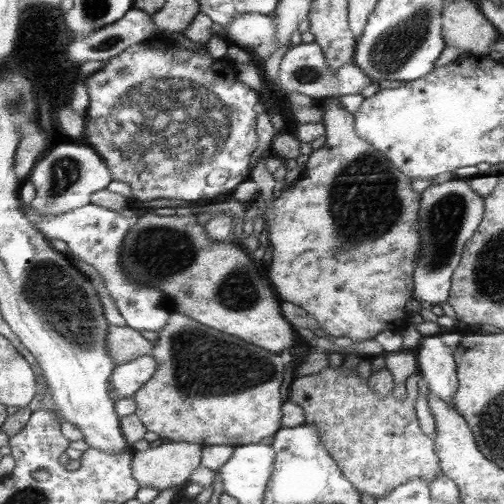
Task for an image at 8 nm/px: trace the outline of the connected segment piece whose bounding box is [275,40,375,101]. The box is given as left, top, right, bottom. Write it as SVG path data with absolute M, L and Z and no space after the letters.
M316 41L310 43L299 43L291 46L284 54L281 63L280 71L277 74L277 87L283 94L293 94L299 92L305 96L309 96L317 101L333 99L346 94L361 94L367 86L370 86L375 80L367 76L357 63L353 63L343 71L341 76L331 72L325 51Z

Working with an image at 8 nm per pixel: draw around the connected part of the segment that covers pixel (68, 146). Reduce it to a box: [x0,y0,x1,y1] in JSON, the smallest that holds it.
[30,139,114,217]

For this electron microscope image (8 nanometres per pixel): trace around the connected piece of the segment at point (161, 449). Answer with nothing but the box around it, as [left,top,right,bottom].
[132,440,204,491]

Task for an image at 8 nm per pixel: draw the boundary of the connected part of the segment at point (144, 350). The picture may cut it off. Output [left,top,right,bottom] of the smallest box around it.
[106,324,155,367]

